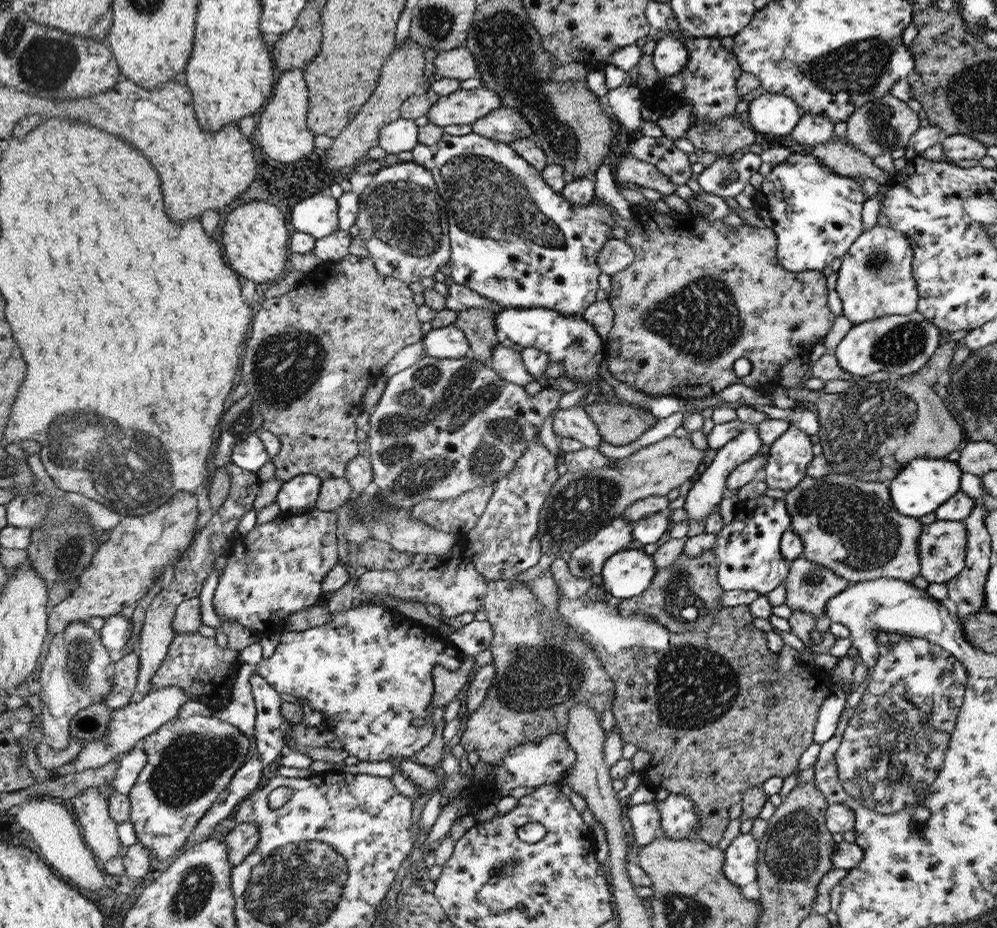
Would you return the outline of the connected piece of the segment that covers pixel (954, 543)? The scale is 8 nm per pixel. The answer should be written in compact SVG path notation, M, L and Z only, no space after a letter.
M937 520L933 524L928 524L918 536L918 555L922 560L921 574L929 583L951 584L953 578L960 574L960 571L966 566L966 525L964 521Z

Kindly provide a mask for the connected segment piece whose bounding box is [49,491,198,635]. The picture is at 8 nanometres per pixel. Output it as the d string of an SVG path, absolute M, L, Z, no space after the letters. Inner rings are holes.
M180 491L155 512L140 517L122 518L115 528L108 531L108 541L102 543L92 557L88 568L82 573L78 588L64 602L51 610L50 632L57 635L64 632L75 621L88 622L92 617L100 617L105 620L111 615L118 615L124 608L136 604L144 594L148 594L152 582L162 574L162 570L172 562L179 562L183 558L184 551L190 548L192 536L196 532L196 516L198 516L196 502L198 502L196 494Z

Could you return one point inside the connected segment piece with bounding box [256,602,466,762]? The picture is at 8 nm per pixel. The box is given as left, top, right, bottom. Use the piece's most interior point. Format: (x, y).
(370, 670)

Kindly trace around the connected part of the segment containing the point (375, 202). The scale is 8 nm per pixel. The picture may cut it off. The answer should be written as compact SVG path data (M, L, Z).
M410 161L398 162L396 165L383 167L375 175L370 184L359 195L360 210L355 225L366 243L369 257L376 265L378 272L390 278L397 278L406 284L420 282L450 260L451 242L448 242L448 222L438 206L438 189L432 174Z

